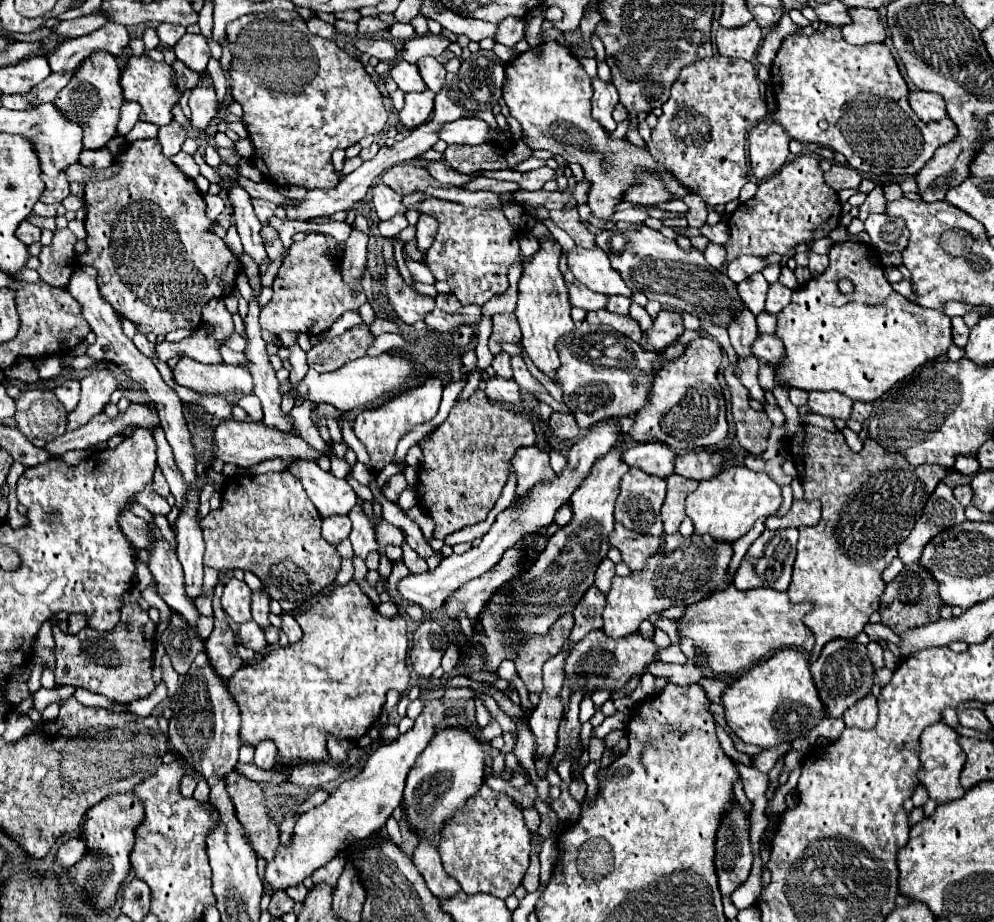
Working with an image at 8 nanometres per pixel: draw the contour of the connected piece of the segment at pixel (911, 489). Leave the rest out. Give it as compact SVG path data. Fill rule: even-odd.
M802 425L798 433L788 439L788 449L798 469L798 479L806 493L804 497L818 499L822 503L820 523L800 529L798 557L790 587L786 589L792 603L812 603L812 611L804 615L804 625L808 625L816 637L808 659L814 663L828 641L854 639L858 633L862 633L870 615L878 611L878 597L886 587L880 575L892 563L898 553L898 545L908 537L914 523L920 519L922 509L936 485L946 481L948 469L942 465L910 465L902 453L890 453L874 439L866 439L866 449L852 453L842 433L828 433L816 425Z

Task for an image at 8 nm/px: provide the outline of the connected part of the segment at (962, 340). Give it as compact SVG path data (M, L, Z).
M952 317L952 341L956 347L964 347L968 341L968 333L970 329L966 327L966 323L962 321L962 317Z

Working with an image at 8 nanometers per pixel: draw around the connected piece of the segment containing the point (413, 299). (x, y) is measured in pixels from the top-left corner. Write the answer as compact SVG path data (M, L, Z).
M386 263L386 295L390 305L394 307L396 315L406 323L412 325L424 319L424 313L434 309L434 297L422 295L410 285L406 285L396 269L396 265Z

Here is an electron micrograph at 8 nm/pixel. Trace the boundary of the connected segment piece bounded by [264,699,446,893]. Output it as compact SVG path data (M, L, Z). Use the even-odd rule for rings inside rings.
M436 699L428 701L408 733L400 735L400 739L396 741L382 743L376 751L368 755L364 769L354 779L344 781L338 789L334 789L320 807L314 807L308 813L300 815L294 825L292 843L288 847L280 845L274 859L266 863L264 891L266 893L286 891L292 885L306 881L318 867L326 865L338 853L346 851L348 845L362 841L380 827L384 827L386 819L402 803L404 779L408 775L408 769L414 765L416 757L426 749L426 745L438 731L436 725L438 723L442 725L444 719L446 719L444 705L438 703Z

